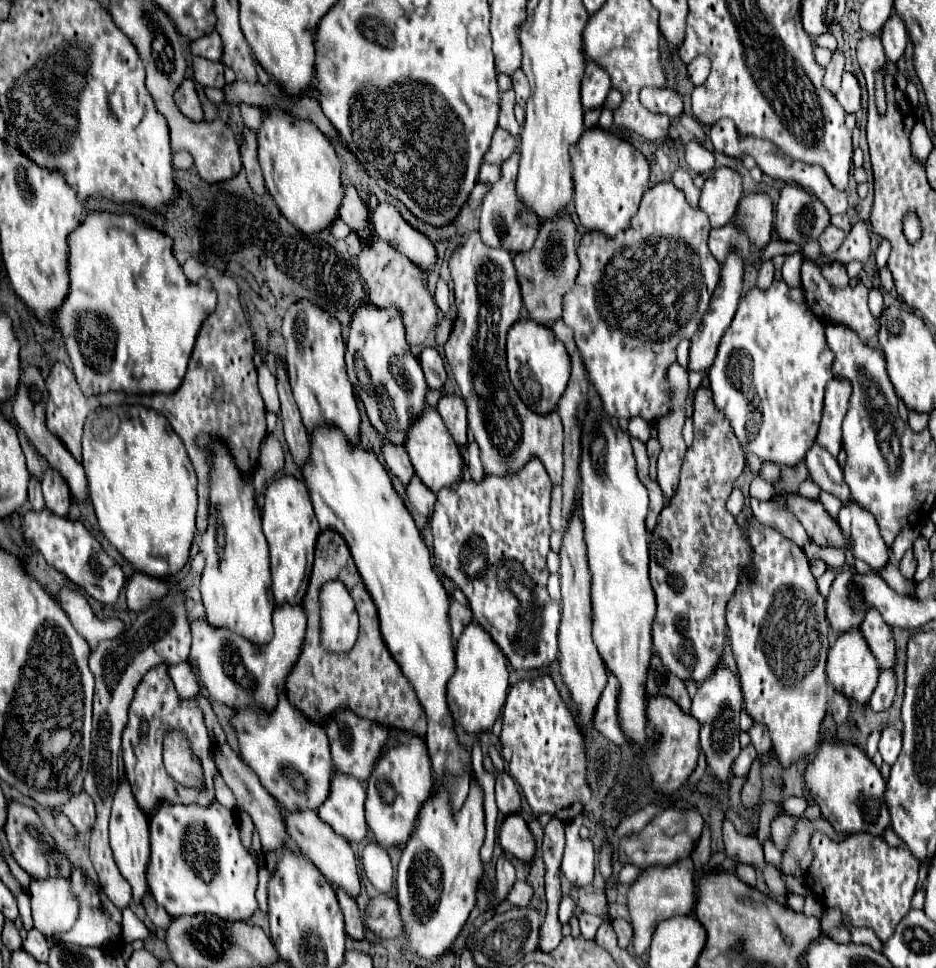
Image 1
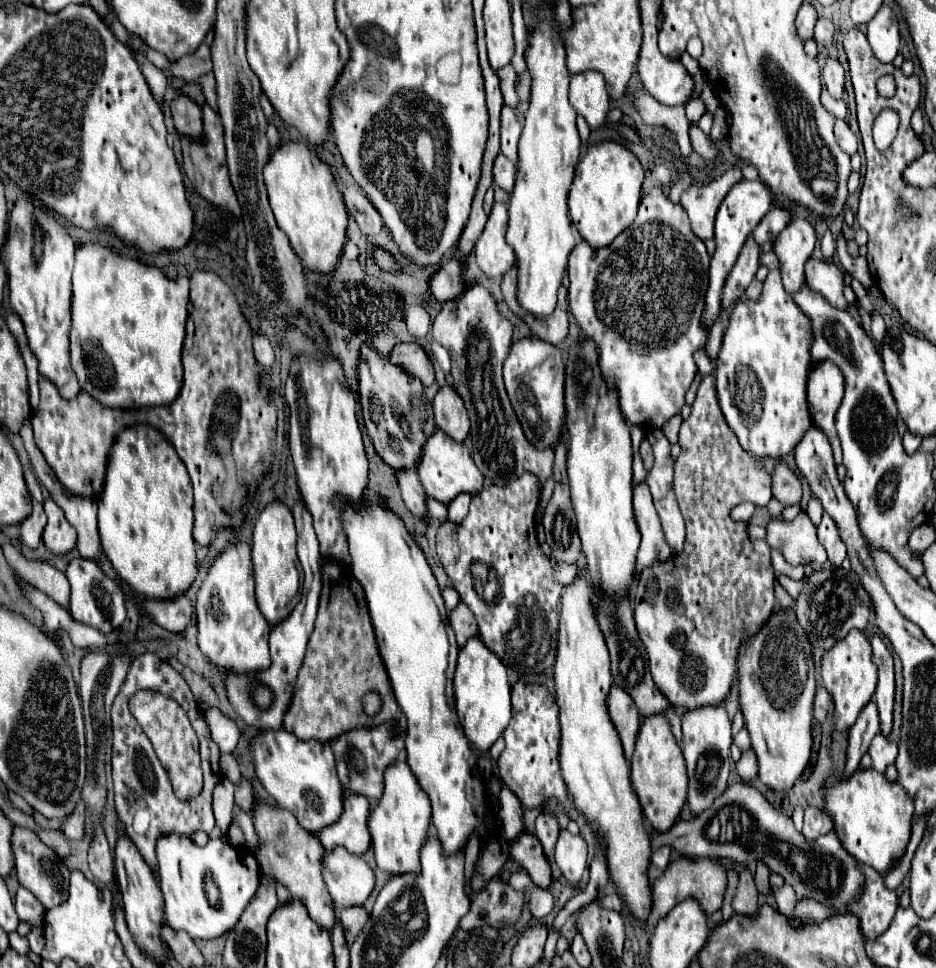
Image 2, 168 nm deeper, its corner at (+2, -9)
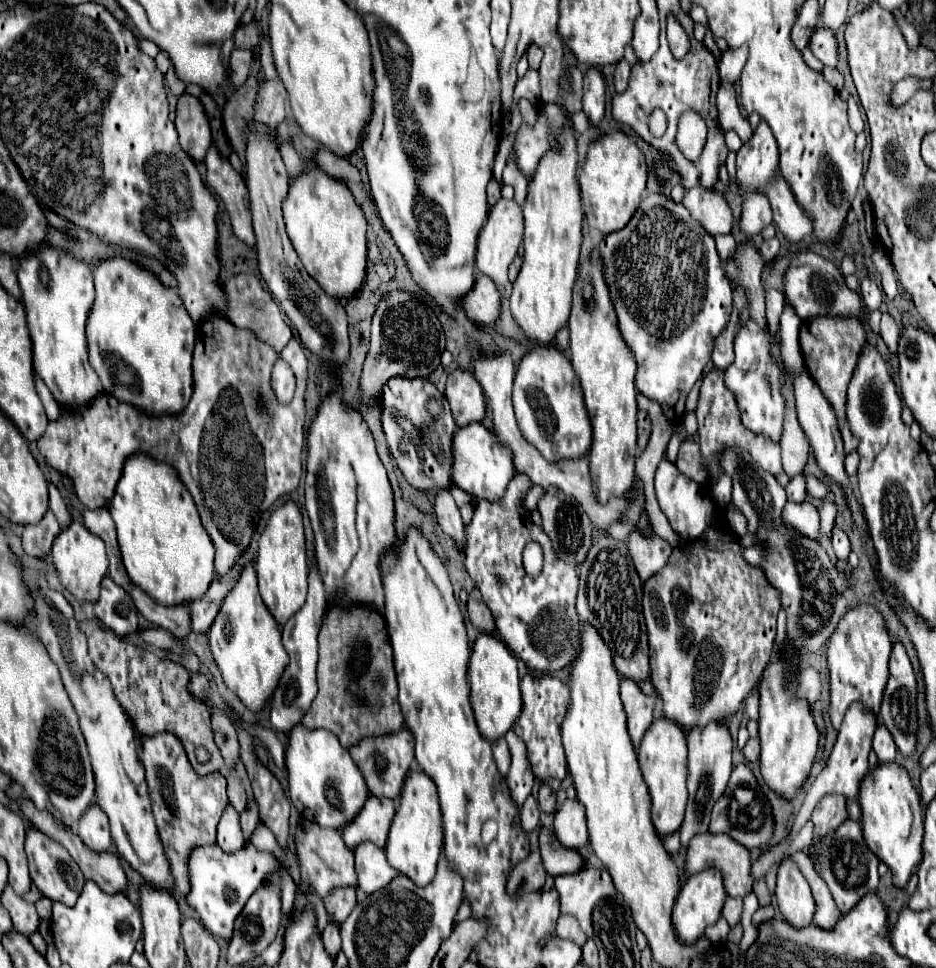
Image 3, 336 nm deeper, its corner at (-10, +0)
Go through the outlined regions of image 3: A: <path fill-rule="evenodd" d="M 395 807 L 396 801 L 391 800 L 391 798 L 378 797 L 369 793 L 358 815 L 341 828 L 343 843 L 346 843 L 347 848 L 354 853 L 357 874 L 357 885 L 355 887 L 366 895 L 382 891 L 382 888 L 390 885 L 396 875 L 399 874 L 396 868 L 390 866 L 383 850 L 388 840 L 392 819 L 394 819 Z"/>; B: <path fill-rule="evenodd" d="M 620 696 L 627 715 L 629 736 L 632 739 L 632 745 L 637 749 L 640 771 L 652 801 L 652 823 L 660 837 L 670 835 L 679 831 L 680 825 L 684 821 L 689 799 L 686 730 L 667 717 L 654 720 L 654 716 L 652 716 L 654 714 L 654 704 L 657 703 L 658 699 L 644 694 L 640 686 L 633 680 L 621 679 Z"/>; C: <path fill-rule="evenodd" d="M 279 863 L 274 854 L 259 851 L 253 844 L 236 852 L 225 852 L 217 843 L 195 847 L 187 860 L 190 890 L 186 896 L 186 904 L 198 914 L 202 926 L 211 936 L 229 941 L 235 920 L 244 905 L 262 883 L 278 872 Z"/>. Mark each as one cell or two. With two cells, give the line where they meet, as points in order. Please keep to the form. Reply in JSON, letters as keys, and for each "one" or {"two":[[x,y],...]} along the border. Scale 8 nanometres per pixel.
{"A":{"two":[[382,849],[371,842],[363,842],[359,843],[353,850]]},"B":{"two":[[654,720],[641,737],[637,749]]},"C":"one"}

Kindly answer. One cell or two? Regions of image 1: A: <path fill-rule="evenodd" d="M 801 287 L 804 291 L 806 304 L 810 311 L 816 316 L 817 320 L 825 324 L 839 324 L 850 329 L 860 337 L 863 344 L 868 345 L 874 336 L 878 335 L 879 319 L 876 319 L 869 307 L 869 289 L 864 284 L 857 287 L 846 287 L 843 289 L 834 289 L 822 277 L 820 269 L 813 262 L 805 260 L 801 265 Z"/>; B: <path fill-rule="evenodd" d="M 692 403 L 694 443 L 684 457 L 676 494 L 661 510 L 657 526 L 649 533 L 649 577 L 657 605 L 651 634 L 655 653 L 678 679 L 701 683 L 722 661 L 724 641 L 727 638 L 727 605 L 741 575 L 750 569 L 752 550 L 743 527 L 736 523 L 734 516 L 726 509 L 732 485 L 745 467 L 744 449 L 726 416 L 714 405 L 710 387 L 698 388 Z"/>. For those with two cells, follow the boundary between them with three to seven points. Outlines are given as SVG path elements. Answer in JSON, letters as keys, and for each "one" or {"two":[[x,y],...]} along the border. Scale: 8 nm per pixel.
{"A":"one","B":"one"}

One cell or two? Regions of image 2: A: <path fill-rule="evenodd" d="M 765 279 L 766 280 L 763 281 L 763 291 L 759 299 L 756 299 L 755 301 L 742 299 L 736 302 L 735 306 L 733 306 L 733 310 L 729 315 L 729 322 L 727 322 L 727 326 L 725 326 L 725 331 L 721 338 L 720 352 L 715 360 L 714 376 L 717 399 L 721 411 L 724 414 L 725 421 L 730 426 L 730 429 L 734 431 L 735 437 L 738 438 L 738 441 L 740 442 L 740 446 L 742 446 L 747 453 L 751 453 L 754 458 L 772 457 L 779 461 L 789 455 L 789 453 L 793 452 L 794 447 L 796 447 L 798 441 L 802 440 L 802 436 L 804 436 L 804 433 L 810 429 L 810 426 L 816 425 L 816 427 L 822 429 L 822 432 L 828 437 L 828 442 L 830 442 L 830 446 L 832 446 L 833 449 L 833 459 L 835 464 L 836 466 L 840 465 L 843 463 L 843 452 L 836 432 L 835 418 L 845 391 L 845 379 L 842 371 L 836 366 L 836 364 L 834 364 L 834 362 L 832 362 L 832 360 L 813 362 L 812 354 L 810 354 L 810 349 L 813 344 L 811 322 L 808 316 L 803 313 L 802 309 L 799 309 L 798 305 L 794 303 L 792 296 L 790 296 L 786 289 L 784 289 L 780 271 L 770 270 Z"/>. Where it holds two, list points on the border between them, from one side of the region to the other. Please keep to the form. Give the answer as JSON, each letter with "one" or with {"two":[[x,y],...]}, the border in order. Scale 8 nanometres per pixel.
{"A":{"two":[[813,362],[806,379],[806,399],[813,424]]}}

